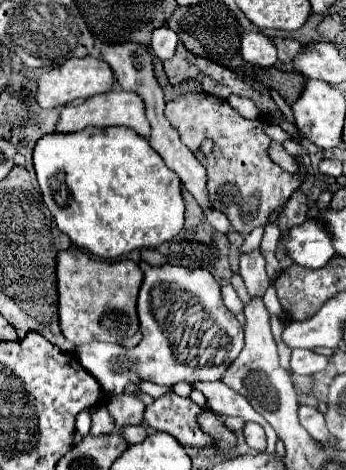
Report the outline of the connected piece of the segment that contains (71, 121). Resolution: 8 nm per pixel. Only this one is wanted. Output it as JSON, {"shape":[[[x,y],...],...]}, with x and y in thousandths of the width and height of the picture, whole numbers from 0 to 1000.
{"shape":[[[361,191],[355,196],[280,200],[280,204],[263,204],[257,213],[246,213],[234,226],[188,226],[188,230],[176,230],[165,281],[228,281],[246,268],[286,268],[286,272],[379,268],[396,285],[408,285],[419,294],[436,285],[436,264],[425,260],[425,247],[419,247],[413,209],[402,209],[402,200],[390,200],[390,196],[361,196]]]}

